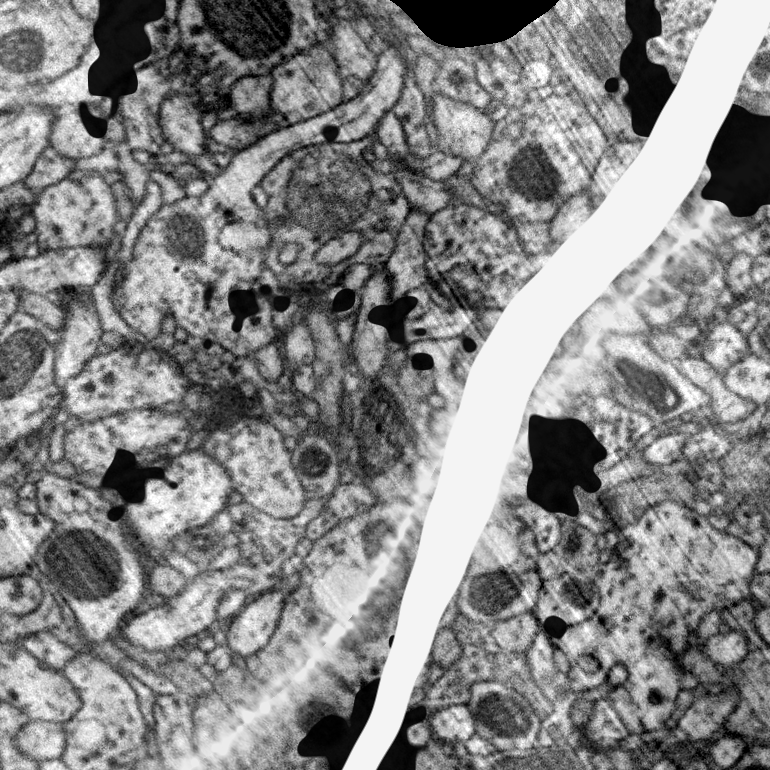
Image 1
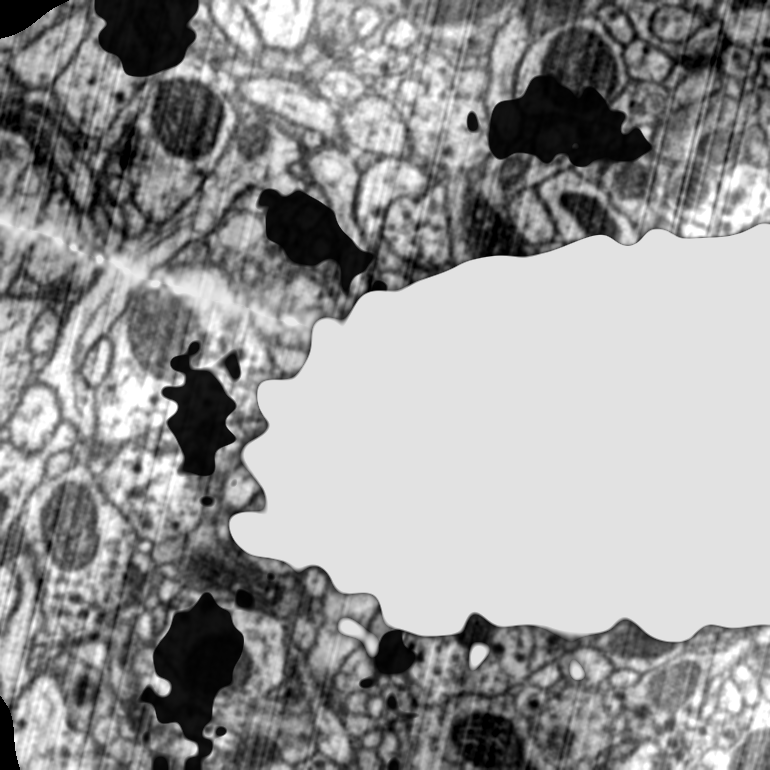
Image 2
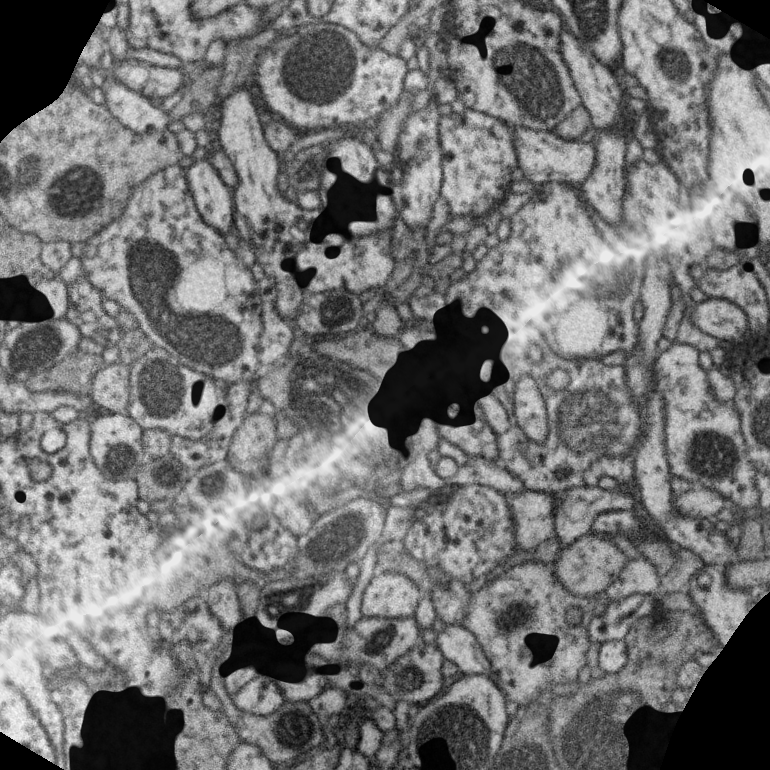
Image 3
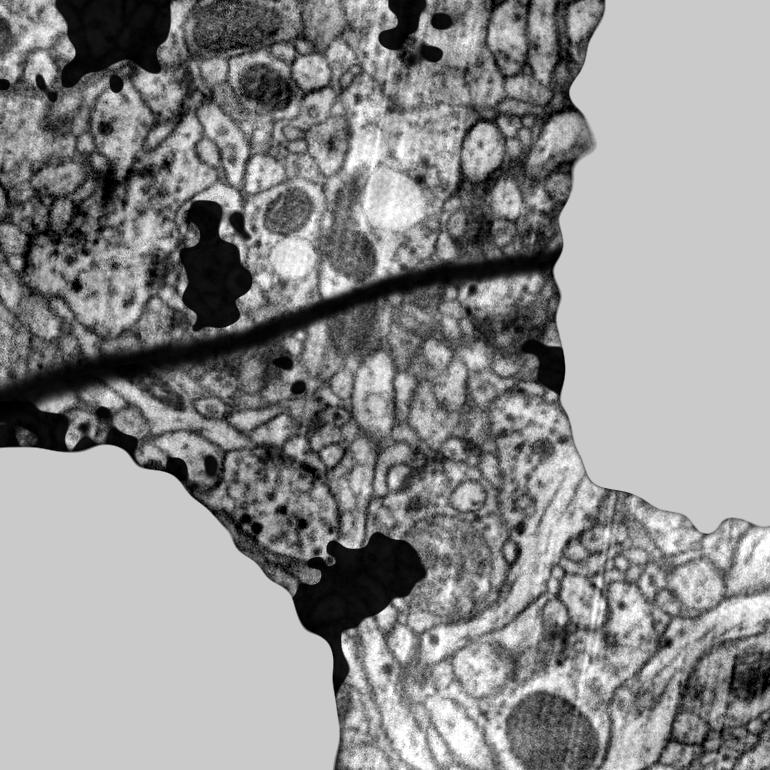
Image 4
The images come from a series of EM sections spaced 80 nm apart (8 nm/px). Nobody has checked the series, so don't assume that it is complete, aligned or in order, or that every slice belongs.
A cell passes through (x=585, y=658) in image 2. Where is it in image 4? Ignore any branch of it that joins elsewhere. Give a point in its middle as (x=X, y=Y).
(x=311, y=73)

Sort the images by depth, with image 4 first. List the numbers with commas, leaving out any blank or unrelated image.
4, 1, 3, 2

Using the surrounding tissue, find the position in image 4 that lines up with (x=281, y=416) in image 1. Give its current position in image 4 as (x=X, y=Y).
(x=463, y=323)

